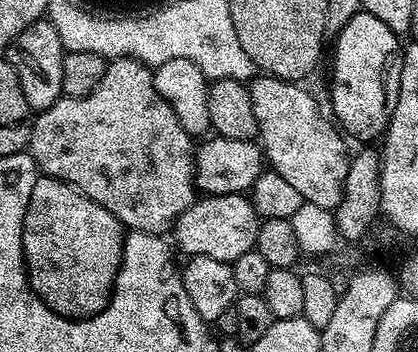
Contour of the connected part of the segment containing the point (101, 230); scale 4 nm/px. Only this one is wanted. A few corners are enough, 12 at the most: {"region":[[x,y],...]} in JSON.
{"region":[[38,175],[22,228],[31,288],[95,316],[123,260],[123,224]]}

